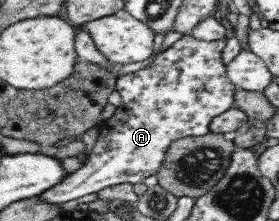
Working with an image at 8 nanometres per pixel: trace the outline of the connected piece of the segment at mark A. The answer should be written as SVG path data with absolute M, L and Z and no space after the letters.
M184 35L170 48L158 53L145 67L123 74L116 82L116 90L122 95L122 106L116 108L109 120L101 124L93 148L89 151L86 164L74 173L66 175L58 184L45 190L40 197L48 203L62 204L88 194L94 194L124 182L141 182L146 176L160 171L165 150L172 141L184 137L208 134L209 124L219 114L232 108L235 84L231 82L225 66L221 63L221 54L228 38L206 42L196 37Z

